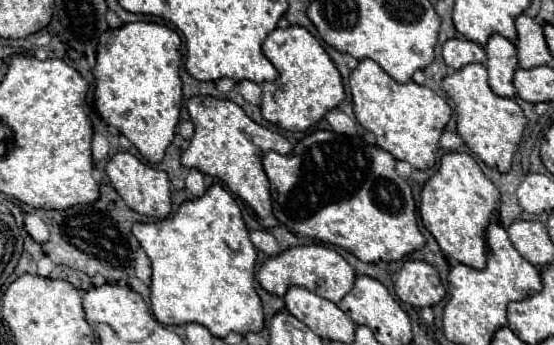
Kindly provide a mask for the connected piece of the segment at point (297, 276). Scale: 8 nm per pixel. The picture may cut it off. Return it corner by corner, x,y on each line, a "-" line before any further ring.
299,245
299,247
285,249
275,257
267,257
265,263
261,265
259,273
257,273
257,281
271,295
283,297
285,291
291,285
299,285
299,287
305,287
305,289
309,289
311,293
315,293
323,299
339,303
351,291
353,281
355,281
355,271
331,247
325,247
325,245

